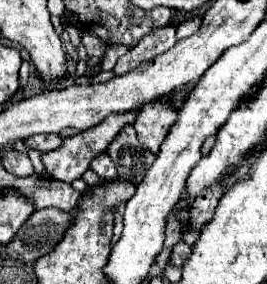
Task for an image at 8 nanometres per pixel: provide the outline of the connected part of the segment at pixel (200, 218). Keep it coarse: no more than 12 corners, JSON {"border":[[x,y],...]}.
{"border":[[222,184],[200,194],[192,206],[192,232],[184,242],[194,244],[198,230],[212,220]]}

